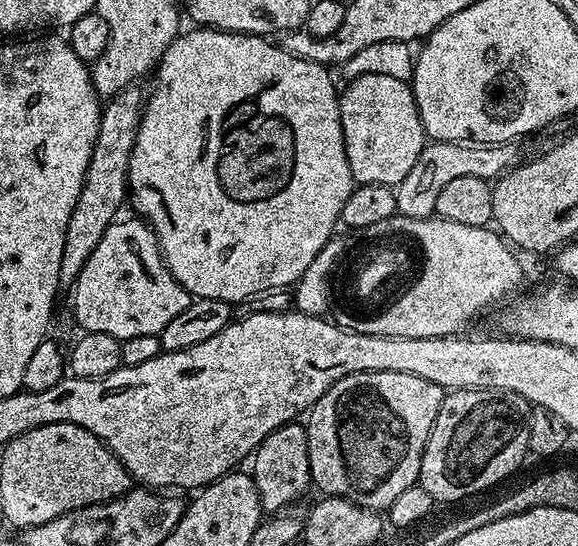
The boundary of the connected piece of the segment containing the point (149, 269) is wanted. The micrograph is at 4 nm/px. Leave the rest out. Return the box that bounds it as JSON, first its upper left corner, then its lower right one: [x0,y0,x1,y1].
[74,218,192,341]

